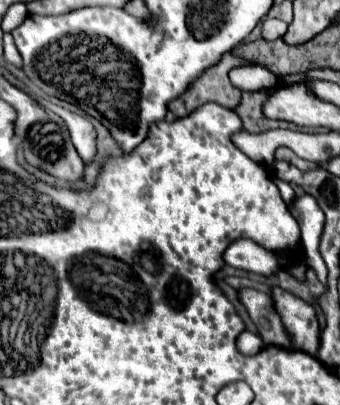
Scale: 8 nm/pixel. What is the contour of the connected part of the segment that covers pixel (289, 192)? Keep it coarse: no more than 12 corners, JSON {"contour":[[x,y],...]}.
{"contour":[[274,178],[272,182],[278,186],[282,200],[290,204],[294,200],[294,190],[288,182]]}

